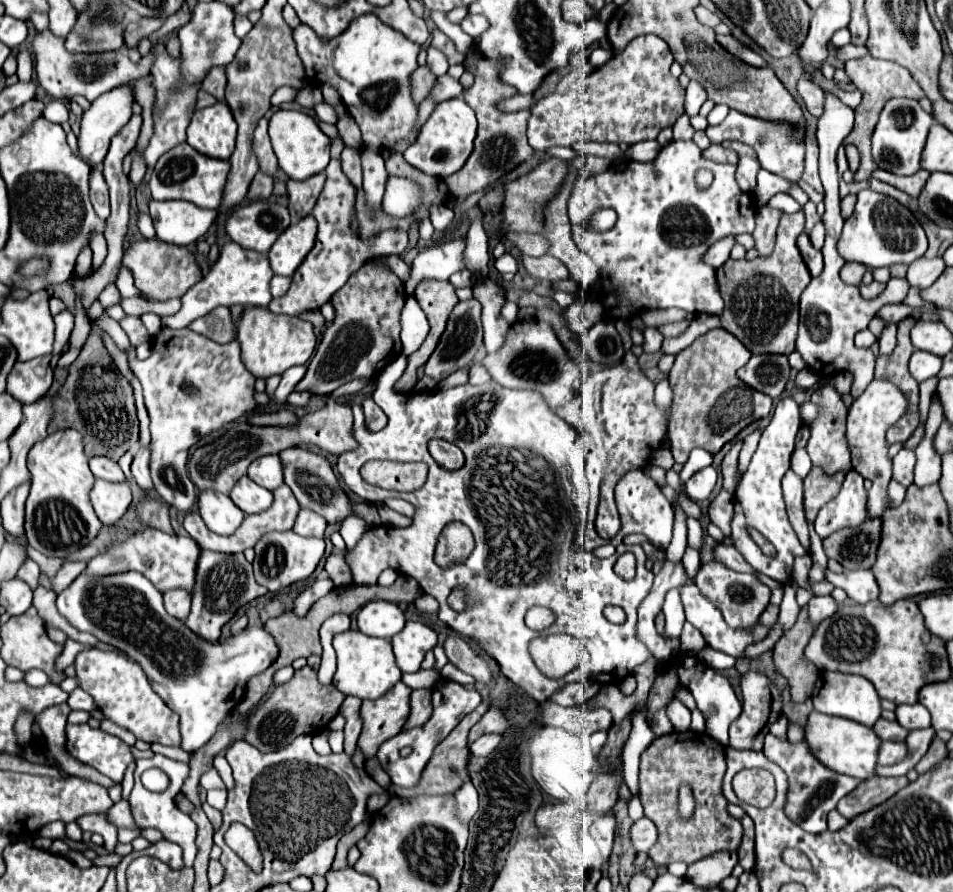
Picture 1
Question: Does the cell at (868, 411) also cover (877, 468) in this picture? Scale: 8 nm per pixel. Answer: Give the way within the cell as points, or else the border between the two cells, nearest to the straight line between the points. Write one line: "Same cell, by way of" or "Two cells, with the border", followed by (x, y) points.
Same cell, by way of (867, 442)

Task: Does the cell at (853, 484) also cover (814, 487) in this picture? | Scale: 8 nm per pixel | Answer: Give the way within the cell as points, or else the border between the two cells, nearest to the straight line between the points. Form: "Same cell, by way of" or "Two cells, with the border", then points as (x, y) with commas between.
Two cells, with the border (815, 522), (819, 510), (828, 501), (832, 501), (840, 492), (847, 472)

